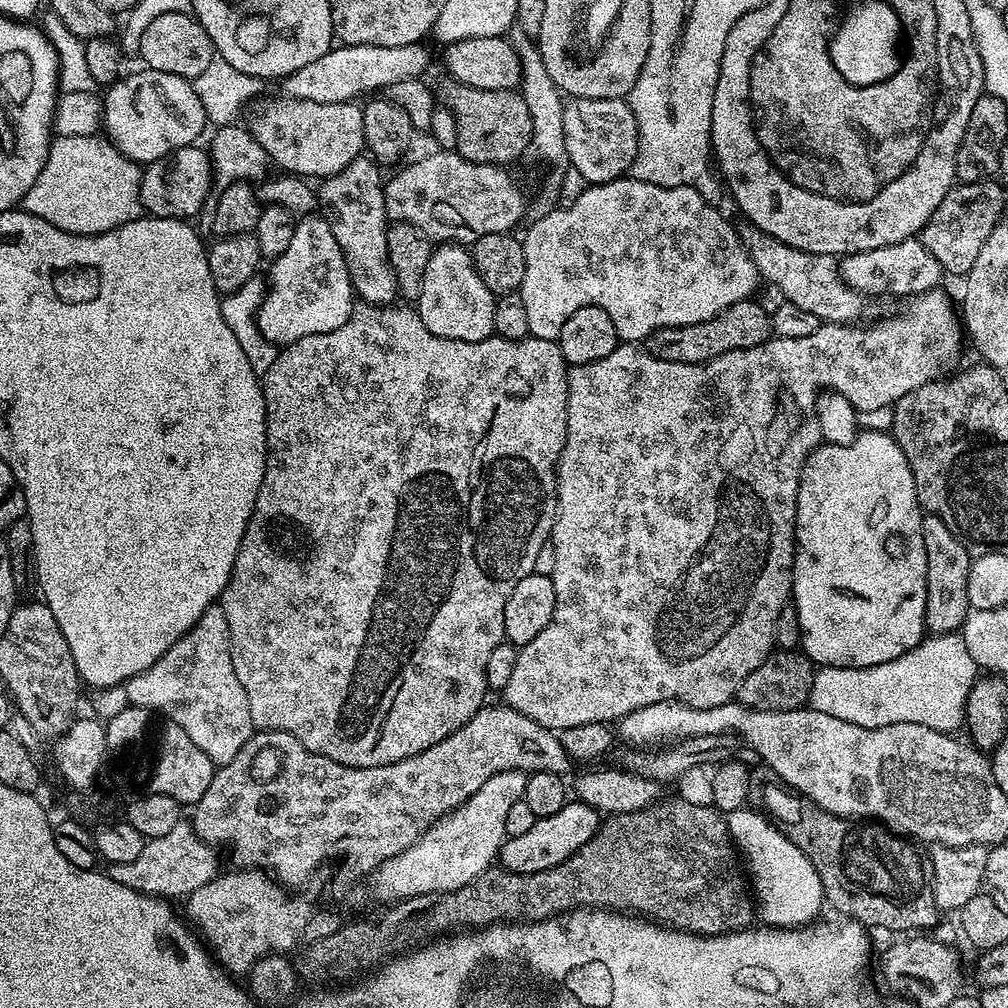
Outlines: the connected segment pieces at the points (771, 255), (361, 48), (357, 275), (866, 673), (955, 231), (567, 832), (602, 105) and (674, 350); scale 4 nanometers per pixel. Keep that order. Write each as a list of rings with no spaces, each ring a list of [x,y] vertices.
[[[747,222],[741,223],[738,231],[744,248],[754,262],[757,277],[765,285],[776,287],[779,295],[787,303],[799,306],[801,310],[814,314],[814,318],[829,324],[852,324],[863,321],[860,319],[864,316],[866,298],[860,292],[846,286],[846,282],[840,277],[837,257],[786,246],[778,238],[758,230]]]
[[[423,43],[405,46],[370,46],[348,44],[333,49],[315,62],[302,66],[301,70],[285,77],[284,94],[290,98],[318,103],[342,103],[359,99],[364,92],[384,90],[394,82],[419,79],[425,74],[430,56]]]
[[[361,154],[356,160],[350,162],[344,170],[339,170],[333,176],[321,179],[318,184],[318,208],[330,230],[334,230],[334,238],[342,250],[342,258],[346,258],[346,270],[350,274],[352,291],[363,303],[388,306],[397,299],[396,279],[394,270],[388,261],[388,229],[390,221],[386,214],[384,201],[385,177],[382,175],[381,165],[367,155]]]
[[[959,631],[942,632],[929,635],[921,640],[914,650],[894,658],[890,662],[882,662],[878,666],[865,668],[826,668],[817,667],[812,674],[812,685],[808,695],[808,704],[822,714],[834,714],[834,718],[842,718],[842,722],[850,722],[854,726],[881,728],[898,722],[914,722],[922,726],[930,726],[939,732],[955,733],[956,727],[965,723],[964,707],[968,701],[970,690],[978,679],[978,669],[974,658],[970,658],[970,650],[966,650],[966,642]]]
[[[992,178],[973,184],[957,183],[946,198],[942,198],[938,210],[930,214],[924,229],[918,233],[918,239],[930,254],[934,254],[934,258],[938,258],[945,273],[952,275],[953,272],[960,278],[972,269],[986,238],[990,238],[990,232],[1005,215],[1003,191],[1005,189]]]
[[[579,802],[564,804],[562,810],[558,810],[558,814],[537,818],[527,834],[507,837],[500,848],[499,867],[505,868],[507,872],[527,876],[556,868],[562,862],[569,860],[582,846],[586,846],[586,842],[590,842],[593,834],[600,831],[601,823],[601,813],[590,806]]]
[[[572,98],[562,114],[568,163],[588,184],[619,180],[631,169],[638,150],[638,122],[627,99]]]
[[[749,298],[742,302],[734,302],[734,306],[722,310],[722,314],[706,322],[694,322],[690,326],[677,328],[660,328],[648,336],[646,350],[651,356],[670,362],[704,364],[722,354],[730,354],[730,350],[746,350],[750,346],[764,344],[773,339],[773,336],[769,309],[759,299]]]

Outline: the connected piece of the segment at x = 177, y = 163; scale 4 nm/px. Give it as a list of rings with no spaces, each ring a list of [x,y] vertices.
[[[200,146],[179,148],[143,169],[140,177],[140,207],[149,216],[171,220],[192,218],[213,191],[212,164],[209,153]]]

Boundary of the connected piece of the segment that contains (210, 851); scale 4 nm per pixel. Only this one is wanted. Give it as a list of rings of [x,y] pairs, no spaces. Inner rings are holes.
[[[182,822],[174,826],[174,830],[162,834],[162,838],[154,838],[142,846],[142,854],[134,858],[134,862],[122,862],[111,865],[110,875],[114,882],[122,882],[122,886],[130,886],[135,892],[147,892],[150,896],[187,898],[198,886],[206,886],[206,882],[218,875],[220,864],[216,861],[217,849],[199,840],[191,823]]]

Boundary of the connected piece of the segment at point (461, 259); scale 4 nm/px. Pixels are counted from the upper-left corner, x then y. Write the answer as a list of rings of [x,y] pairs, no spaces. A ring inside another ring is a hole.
[[[447,242],[433,247],[430,262],[426,262],[426,274],[422,274],[418,297],[418,311],[430,334],[454,338],[458,342],[482,342],[496,331],[495,305],[496,297],[486,282],[482,282],[467,247]]]

